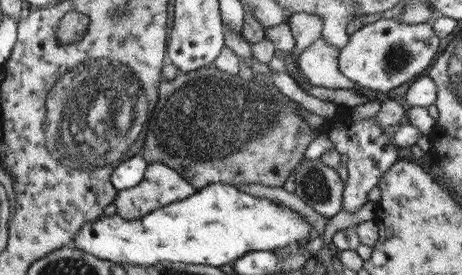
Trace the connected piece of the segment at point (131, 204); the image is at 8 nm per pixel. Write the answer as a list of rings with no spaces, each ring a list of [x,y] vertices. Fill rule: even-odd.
[[[151,162],[138,185],[119,191],[115,205],[117,214],[130,221],[172,202],[186,199],[196,192],[197,189],[175,169]]]

